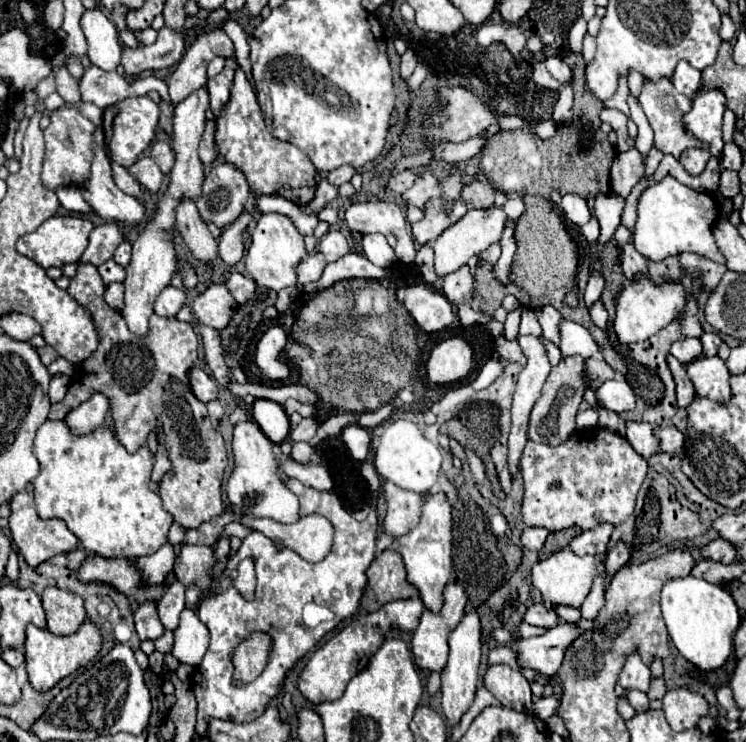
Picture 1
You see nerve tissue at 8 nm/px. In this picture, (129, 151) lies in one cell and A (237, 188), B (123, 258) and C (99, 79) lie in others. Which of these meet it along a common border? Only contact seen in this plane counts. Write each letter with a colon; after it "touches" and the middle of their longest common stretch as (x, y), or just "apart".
A: apart
B: apart
C: touches (125, 98)

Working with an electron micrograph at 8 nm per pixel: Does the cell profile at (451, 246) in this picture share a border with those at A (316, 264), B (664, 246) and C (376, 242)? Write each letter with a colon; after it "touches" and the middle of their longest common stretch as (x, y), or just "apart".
A: apart
B: apart
C: apart

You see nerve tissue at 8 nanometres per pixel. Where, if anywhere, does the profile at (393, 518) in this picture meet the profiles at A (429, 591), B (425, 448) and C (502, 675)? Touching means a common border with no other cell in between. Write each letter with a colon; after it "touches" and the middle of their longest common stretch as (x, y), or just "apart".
A: touches (415, 526)
B: touches (403, 488)
C: apart

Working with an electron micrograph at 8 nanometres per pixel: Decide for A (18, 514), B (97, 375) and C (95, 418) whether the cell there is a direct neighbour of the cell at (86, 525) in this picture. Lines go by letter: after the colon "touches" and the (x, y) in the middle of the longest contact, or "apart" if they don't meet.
A: touches (54, 517)
B: touches (124, 446)
C: touches (80, 435)

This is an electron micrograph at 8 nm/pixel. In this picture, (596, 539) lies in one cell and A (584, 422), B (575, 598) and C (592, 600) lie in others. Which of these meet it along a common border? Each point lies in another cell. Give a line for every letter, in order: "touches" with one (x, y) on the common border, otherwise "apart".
A: apart
B: touches (582, 555)
C: apart

